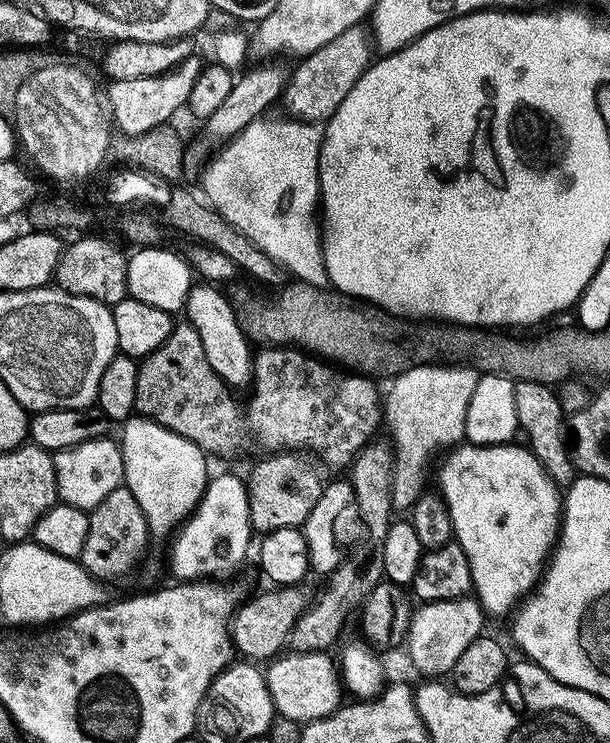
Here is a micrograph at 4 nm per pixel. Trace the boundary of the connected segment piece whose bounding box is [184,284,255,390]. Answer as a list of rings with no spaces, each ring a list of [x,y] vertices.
[[[210,284],[195,285],[190,293],[185,313],[188,323],[198,331],[202,338],[203,349],[206,351],[206,360],[210,368],[234,390],[248,387],[255,379],[255,355],[252,352],[251,341],[244,333],[240,325],[239,315],[237,314],[231,299],[226,297]]]

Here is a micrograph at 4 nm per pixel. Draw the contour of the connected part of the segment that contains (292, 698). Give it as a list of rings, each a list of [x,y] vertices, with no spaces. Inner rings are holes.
[[[329,653],[286,654],[275,659],[265,673],[268,690],[273,697],[277,713],[285,720],[297,721],[302,726],[322,718],[330,717],[343,705],[344,695],[341,673],[334,658]]]

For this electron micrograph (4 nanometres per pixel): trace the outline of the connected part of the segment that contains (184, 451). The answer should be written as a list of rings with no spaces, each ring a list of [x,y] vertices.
[[[133,418],[123,428],[124,440],[121,439],[119,445],[125,458],[124,483],[134,498],[138,498],[149,533],[155,539],[157,536],[167,541],[192,519],[204,500],[204,493],[210,487],[209,457],[201,448],[194,446],[194,442],[166,430],[151,418]]]

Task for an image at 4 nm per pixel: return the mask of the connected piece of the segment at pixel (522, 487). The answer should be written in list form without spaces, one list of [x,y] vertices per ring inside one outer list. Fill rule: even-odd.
[[[457,447],[449,455],[453,456],[445,462],[444,473],[440,476],[444,487],[442,499],[452,516],[455,539],[464,548],[472,567],[475,599],[489,617],[511,617],[517,611],[521,601],[541,583],[542,569],[549,563],[562,532],[561,489],[533,451],[516,447]]]

